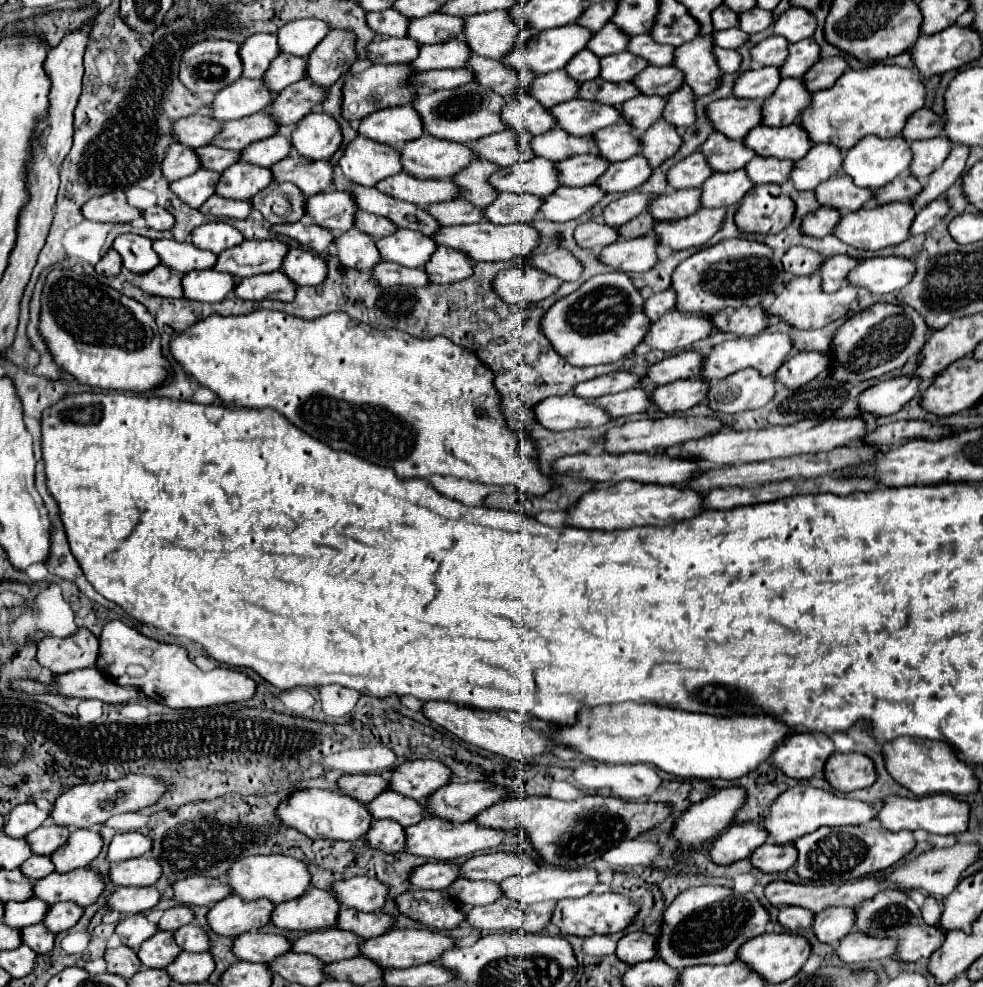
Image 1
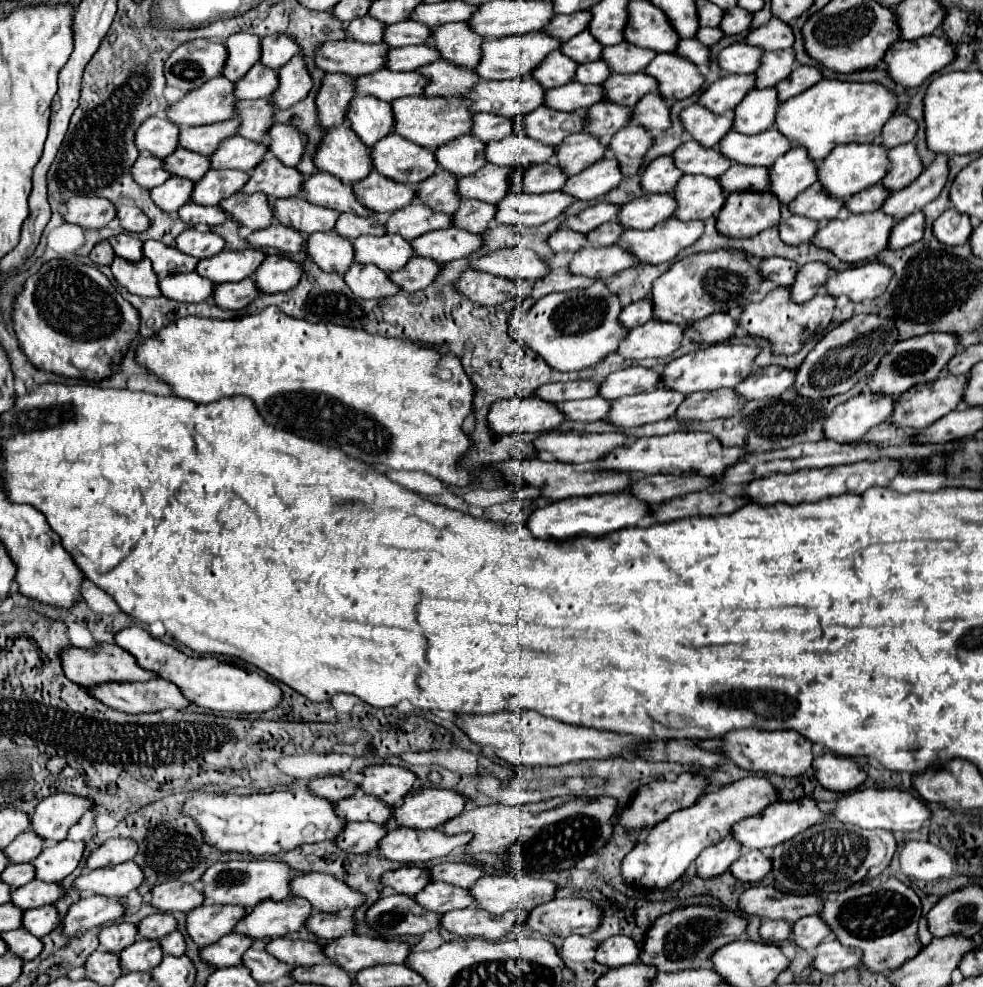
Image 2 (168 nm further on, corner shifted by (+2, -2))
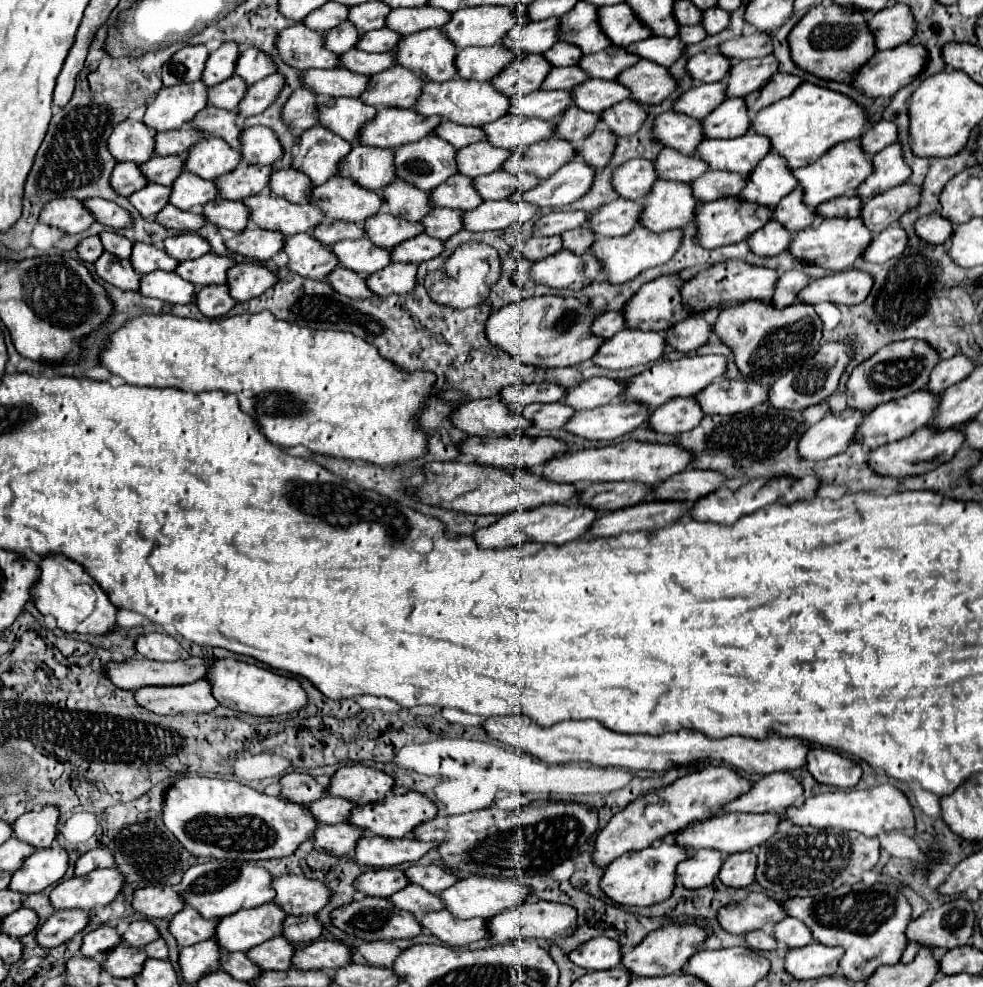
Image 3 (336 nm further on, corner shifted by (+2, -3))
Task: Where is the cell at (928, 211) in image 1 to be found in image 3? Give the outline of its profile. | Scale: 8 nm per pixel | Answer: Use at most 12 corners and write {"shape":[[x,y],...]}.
{"shape":[[892,224],[862,252],[874,264],[900,256],[908,244],[906,232]]}

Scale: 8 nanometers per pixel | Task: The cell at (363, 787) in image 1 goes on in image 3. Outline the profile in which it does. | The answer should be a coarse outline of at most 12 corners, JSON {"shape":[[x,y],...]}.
{"shape":[[284,774],[280,796],[310,804],[326,794],[310,774]]}

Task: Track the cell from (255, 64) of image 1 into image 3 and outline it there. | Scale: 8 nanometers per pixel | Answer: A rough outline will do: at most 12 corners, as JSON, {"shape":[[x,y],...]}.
{"shape":[[224,42],[206,60],[202,82],[214,86],[234,74],[238,44]]}

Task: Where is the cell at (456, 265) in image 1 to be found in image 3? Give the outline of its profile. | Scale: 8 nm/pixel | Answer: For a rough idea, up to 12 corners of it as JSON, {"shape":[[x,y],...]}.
{"shape":[[388,264],[370,274],[374,294],[412,292],[414,264]]}

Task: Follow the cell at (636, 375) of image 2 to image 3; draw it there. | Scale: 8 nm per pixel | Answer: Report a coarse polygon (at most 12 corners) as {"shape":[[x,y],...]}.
{"shape":[[590,378],[570,388],[562,402],[592,410],[616,400],[624,382]]}

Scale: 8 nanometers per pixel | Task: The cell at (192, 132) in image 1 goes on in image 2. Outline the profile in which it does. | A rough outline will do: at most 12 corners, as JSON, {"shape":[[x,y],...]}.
{"shape":[[150,117],[138,129],[138,151],[160,159],[178,149],[180,127]]}

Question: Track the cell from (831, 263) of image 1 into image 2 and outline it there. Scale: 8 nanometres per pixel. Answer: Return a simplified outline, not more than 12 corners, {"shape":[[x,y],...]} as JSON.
{"shape":[[826,263],[802,265],[792,285],[794,301],[812,299],[828,281]]}

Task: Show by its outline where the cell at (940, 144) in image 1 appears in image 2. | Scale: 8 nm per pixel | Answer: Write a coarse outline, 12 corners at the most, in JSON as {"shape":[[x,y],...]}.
{"shape":[[916,143],[890,149],[890,191],[904,189],[924,171]]}

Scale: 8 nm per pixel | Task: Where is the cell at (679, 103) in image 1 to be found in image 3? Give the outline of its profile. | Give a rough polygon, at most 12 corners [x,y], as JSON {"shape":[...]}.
{"shape":[[630,98],[600,114],[616,136],[632,136],[646,110]]}

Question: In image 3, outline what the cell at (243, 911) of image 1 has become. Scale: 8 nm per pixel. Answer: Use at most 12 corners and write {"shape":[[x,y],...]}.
{"shape":[[186,906],[172,916],[168,930],[178,946],[208,940],[218,920],[202,920]]}

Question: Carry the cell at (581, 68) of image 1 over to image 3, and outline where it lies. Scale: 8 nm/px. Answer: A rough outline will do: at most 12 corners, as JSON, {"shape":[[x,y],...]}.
{"shape":[[542,54],[514,60],[490,84],[504,96],[536,92],[550,72]]}

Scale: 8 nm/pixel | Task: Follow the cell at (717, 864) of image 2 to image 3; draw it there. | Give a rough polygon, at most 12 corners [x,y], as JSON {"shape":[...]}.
{"shape":[[696,850],[676,866],[676,882],[704,888],[718,876],[720,852]]}

